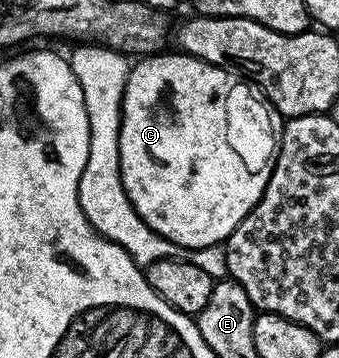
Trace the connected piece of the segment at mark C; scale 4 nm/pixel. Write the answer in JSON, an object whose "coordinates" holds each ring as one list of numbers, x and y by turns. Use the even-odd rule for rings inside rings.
{"coordinates":[[148,54,138,62,132,63,131,72,125,82,123,95,123,121,121,122,121,182,125,186,125,194,137,210,139,217,159,236,173,242,182,248,208,248,214,244,223,244,233,230,257,206,261,194,271,177,273,161,277,155,277,124,276,113,271,107,271,101,238,71,219,68,215,64,206,64,195,56,174,54]]}

